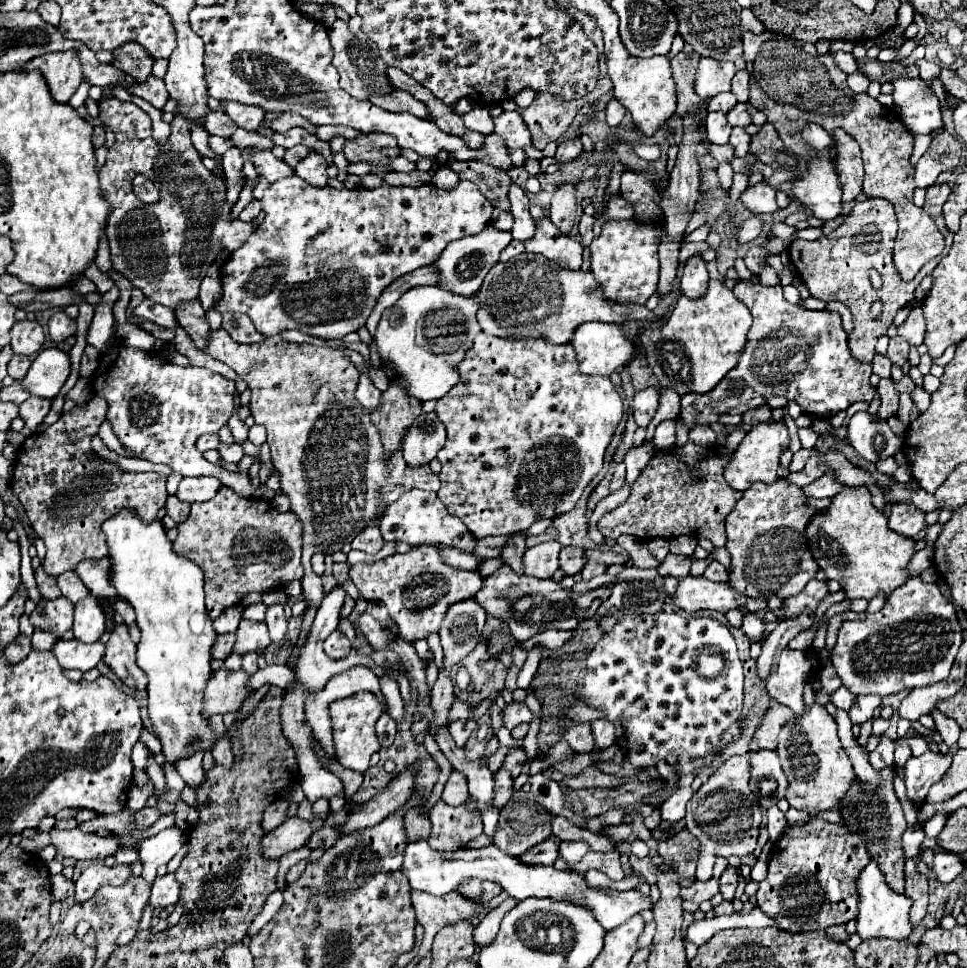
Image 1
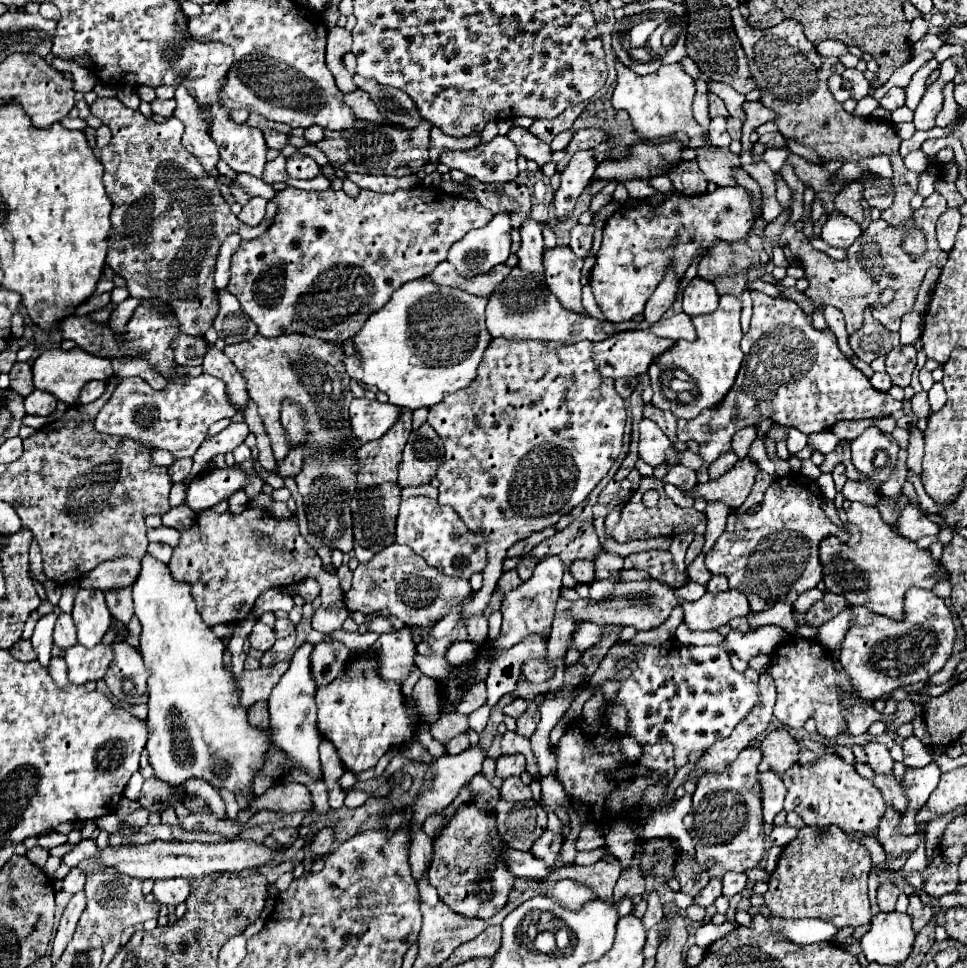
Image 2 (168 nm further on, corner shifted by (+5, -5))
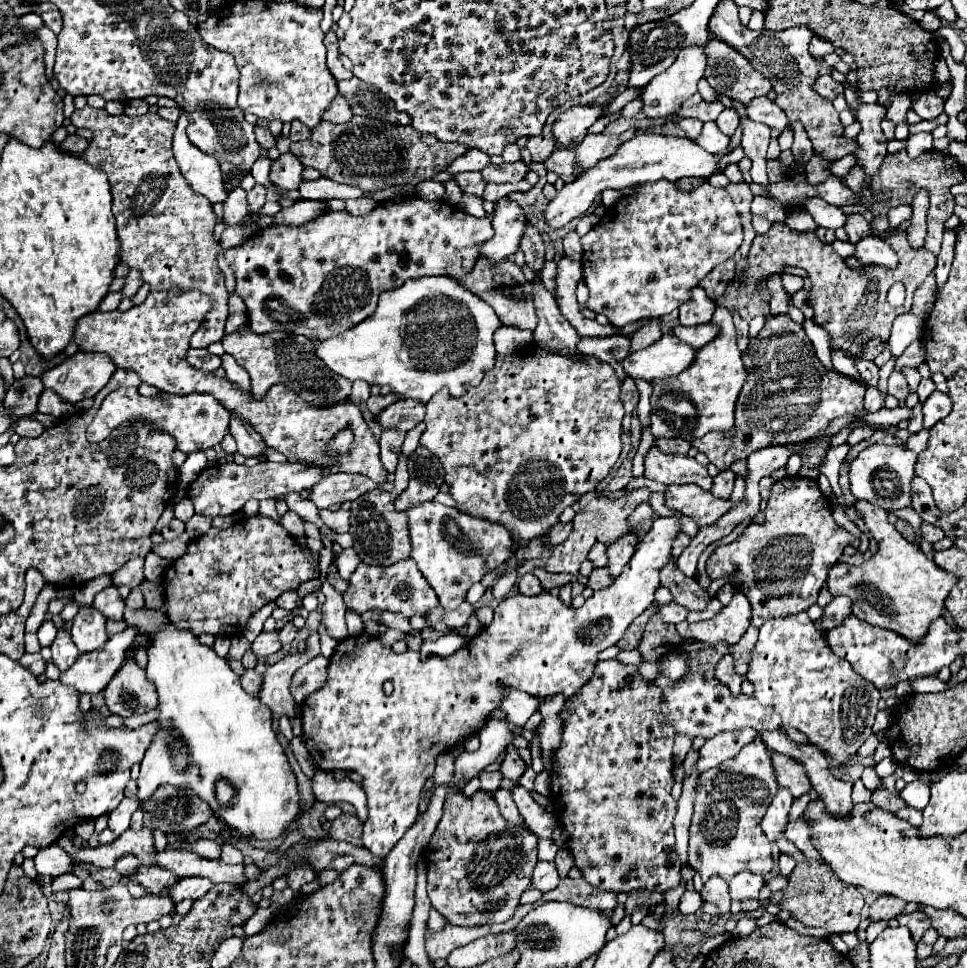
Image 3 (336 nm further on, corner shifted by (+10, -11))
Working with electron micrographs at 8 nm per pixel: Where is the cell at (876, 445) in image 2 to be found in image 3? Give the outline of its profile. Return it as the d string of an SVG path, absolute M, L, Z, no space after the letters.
M869 446L851 462L849 482L851 494L855 500L867 500L887 512L911 506L911 480L913 480L913 466L917 462L917 454L905 450L901 446Z

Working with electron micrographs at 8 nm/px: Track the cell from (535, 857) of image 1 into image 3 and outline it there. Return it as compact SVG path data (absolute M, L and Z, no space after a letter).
M547 838L547 840L539 840L539 860L553 860L557 854L557 844Z

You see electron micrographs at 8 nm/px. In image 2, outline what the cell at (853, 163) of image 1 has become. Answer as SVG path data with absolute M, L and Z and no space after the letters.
M850 182L836 194L836 200L834 200L836 210L840 210L844 216L848 216L860 224L864 220L862 194L864 194L864 186L860 182Z

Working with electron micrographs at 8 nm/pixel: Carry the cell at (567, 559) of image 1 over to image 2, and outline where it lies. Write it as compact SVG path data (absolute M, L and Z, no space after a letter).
M574 560L572 566L568 568L568 572L572 574L572 578L576 578L578 582L590 584L594 580L594 562L592 560Z

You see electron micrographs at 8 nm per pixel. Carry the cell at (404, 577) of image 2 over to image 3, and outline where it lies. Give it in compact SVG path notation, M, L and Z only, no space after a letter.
M403 560L403 562L397 562L395 566L389 566L389 568L361 564L349 580L349 588L345 592L345 604L359 614L373 610L373 608L379 608L379 610L397 612L397 614L403 614L409 618L417 612L433 610L435 606L439 606L439 598L435 598L435 592L431 590L429 582L423 578L423 574L415 566L415 562Z

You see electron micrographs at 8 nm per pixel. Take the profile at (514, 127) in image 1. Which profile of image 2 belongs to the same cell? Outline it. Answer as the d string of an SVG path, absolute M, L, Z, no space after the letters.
M512 126L506 134L520 156L524 156L526 160L534 160L538 166L544 166L546 162L550 162L550 146L544 144L542 140L538 140L534 134L530 134L528 130L524 128L518 128L518 126Z

